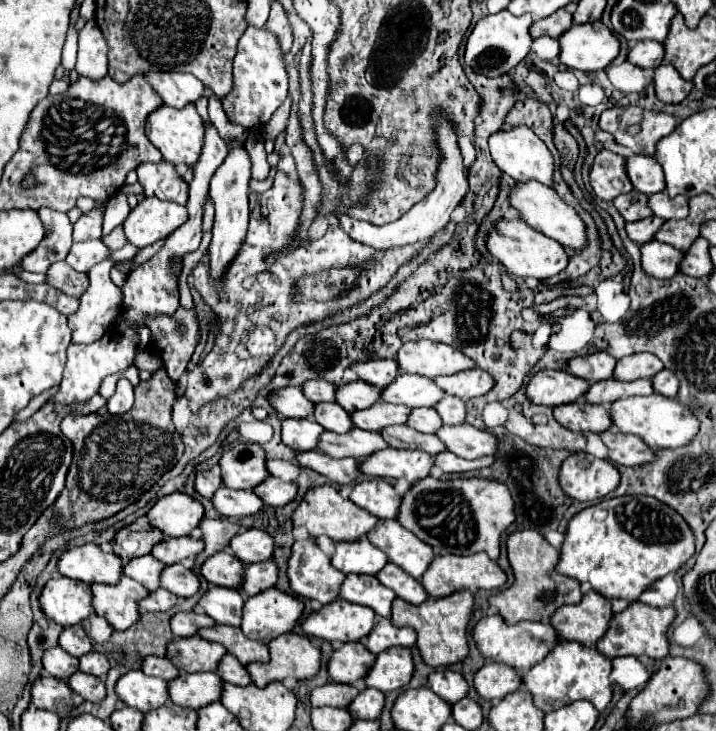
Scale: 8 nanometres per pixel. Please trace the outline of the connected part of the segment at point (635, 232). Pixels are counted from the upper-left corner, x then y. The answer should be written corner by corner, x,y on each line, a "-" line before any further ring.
648,216
646,220
638,220
634,224
626,222
626,232
628,232
628,238
640,246
640,244
650,242
662,224
664,224
662,218

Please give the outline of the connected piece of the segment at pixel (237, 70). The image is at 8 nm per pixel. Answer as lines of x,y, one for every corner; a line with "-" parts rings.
254,26
246,28
244,36
238,42
238,52
234,58
234,88
222,100
226,114
230,116
230,120
234,120
234,124
242,124
244,128
260,128
260,126
268,124
270,116
280,108
280,104
286,100
286,96
288,96
288,76
284,70
284,58
282,58
276,36
270,34
266,28
254,28

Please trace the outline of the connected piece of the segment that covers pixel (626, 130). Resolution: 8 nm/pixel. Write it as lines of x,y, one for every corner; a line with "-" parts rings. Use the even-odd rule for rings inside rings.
614,106
602,112
600,128
610,132
614,140
634,154
654,156
656,142
668,136
678,120
666,112
650,112
640,106

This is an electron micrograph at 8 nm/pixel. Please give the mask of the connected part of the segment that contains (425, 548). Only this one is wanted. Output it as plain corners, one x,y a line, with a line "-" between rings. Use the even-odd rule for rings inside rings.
380,520
366,538
380,548
390,562
414,578
420,578
434,558
432,548
418,540
410,530
402,528
396,520

